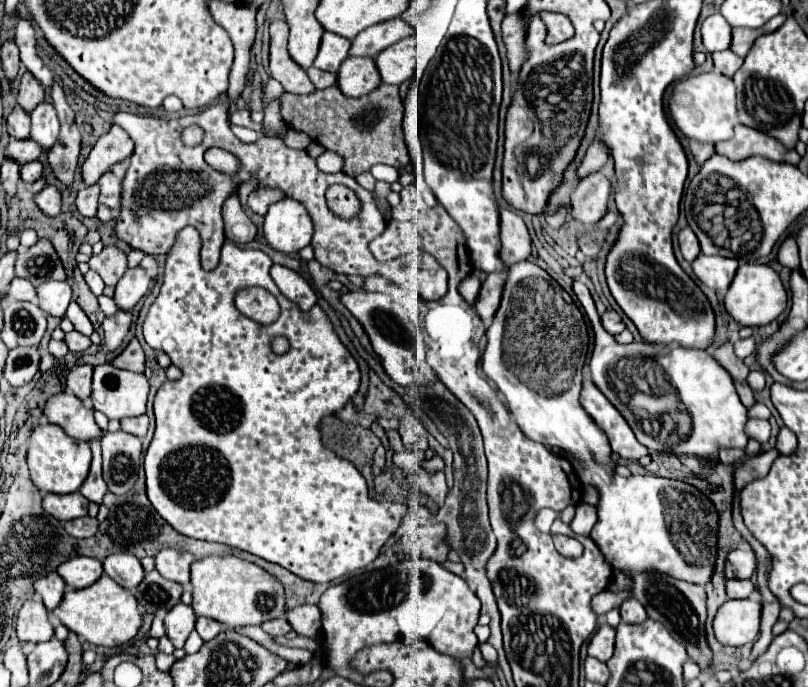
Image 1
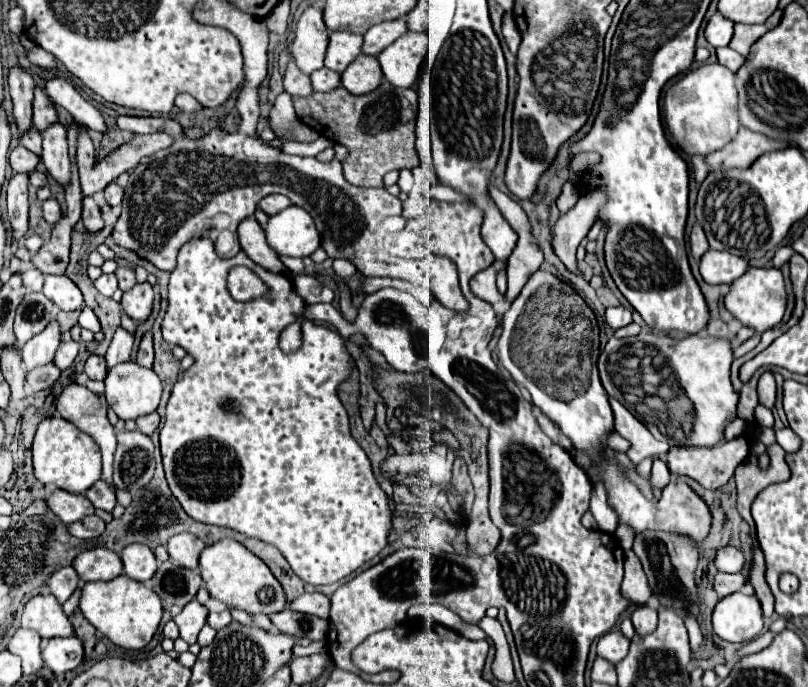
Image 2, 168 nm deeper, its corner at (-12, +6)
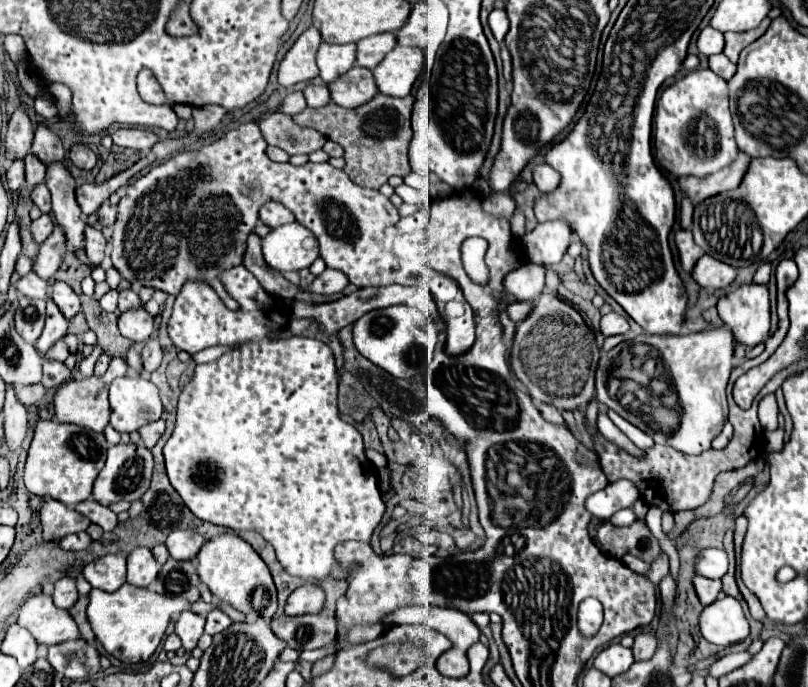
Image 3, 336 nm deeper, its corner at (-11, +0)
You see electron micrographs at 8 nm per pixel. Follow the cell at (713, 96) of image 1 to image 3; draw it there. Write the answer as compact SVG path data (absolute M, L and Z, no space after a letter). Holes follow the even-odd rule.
M692 70L688 76L676 80L672 86L668 86L658 102L656 102L656 110L654 110L654 156L656 162L660 164L662 170L670 172L676 178L682 176L694 176L694 178L706 178L708 174L732 164L738 156L738 146L734 142L734 126L732 126L732 116L728 110L728 86L726 80L722 80L720 76L716 76L712 70ZM704 116L712 118L716 134L718 134L718 148L714 154L704 154Z

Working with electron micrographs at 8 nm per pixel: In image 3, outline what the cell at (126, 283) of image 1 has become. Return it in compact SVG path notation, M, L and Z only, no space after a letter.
M144 308L128 310L128 312L122 312L122 316L118 318L118 328L120 328L120 334L130 342L142 344L150 338L154 330L154 318Z

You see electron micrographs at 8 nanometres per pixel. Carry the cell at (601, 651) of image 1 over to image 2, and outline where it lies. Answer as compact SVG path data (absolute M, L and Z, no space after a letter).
M617 628L603 634L597 642L597 656L615 664L627 656L627 650L629 650L629 638L625 638L623 632Z

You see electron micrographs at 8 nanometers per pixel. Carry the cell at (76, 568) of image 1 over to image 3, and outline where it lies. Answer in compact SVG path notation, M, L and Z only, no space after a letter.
M126 552L102 556L84 566L82 574L92 584L92 588L114 592L126 582L126 556L128 556Z

